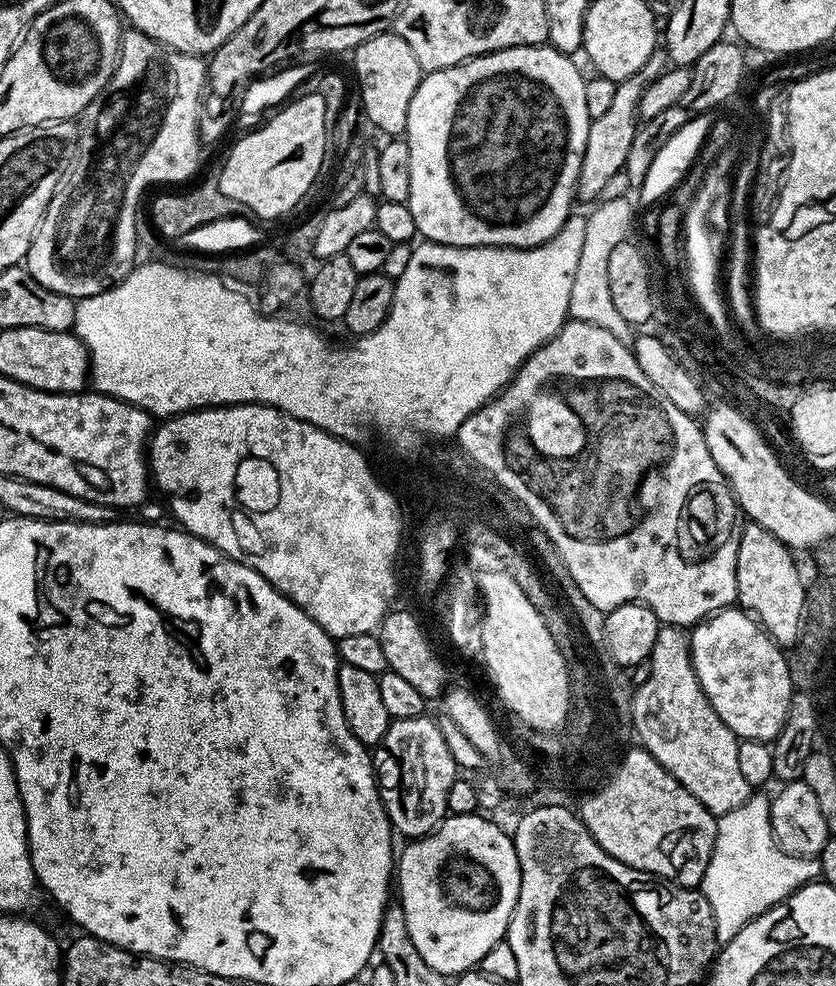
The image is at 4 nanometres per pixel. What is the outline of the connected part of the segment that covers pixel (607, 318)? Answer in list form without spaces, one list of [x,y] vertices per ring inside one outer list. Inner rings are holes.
[[[611,196],[601,199],[593,207],[597,208],[587,213],[582,254],[578,254],[578,270],[574,270],[574,282],[570,285],[568,314],[573,320],[602,326],[602,330],[610,330],[614,338],[628,342],[634,336],[633,325],[628,324],[626,318],[622,318],[622,314],[618,314],[614,298],[610,298],[610,253],[613,252],[614,246],[629,239],[628,231],[632,228],[632,204],[624,196]]]

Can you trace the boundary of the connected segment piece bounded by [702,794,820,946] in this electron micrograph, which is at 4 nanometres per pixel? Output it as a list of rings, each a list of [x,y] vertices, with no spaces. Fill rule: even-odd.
[[[753,794],[742,806],[730,810],[716,822],[714,854],[706,866],[702,891],[714,914],[717,945],[729,944],[739,932],[763,912],[769,912],[797,888],[820,876],[819,859],[791,856],[778,846],[772,833],[772,801]]]

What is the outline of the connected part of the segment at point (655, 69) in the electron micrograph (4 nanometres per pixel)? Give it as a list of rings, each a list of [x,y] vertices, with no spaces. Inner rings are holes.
[[[654,51],[650,54],[650,58],[646,58],[646,66],[642,66],[642,70],[638,70],[638,74],[630,74],[630,78],[617,83],[610,110],[606,110],[606,114],[602,114],[602,118],[592,121],[590,134],[586,138],[582,170],[578,174],[576,183],[576,196],[579,199],[592,200],[591,202],[599,201],[609,191],[609,189],[607,190],[608,183],[615,176],[619,177],[623,173],[626,154],[630,150],[630,142],[634,142],[634,134],[638,127],[640,99],[644,88],[650,86],[650,82],[658,79],[664,73],[664,69],[669,67],[669,64],[670,61],[663,51]]]

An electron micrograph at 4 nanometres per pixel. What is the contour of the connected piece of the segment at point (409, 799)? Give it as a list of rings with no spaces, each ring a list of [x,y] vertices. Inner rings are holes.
[[[431,715],[393,720],[383,745],[375,749],[374,771],[388,820],[399,835],[408,836],[404,838],[427,836],[449,815],[450,786],[458,778],[458,769]]]

